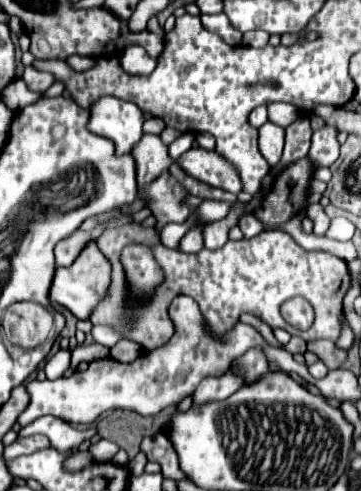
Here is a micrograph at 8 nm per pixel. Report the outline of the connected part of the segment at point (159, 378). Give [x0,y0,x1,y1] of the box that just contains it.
[17,297,315,427]

